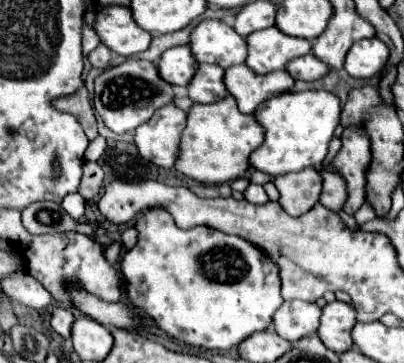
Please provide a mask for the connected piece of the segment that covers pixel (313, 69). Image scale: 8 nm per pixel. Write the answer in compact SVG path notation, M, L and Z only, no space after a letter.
M312 53L292 59L286 65L286 69L292 73L294 79L302 79L302 81L318 81L318 79L326 77L326 73L330 71L330 67L324 61L320 61L318 57L314 57Z

